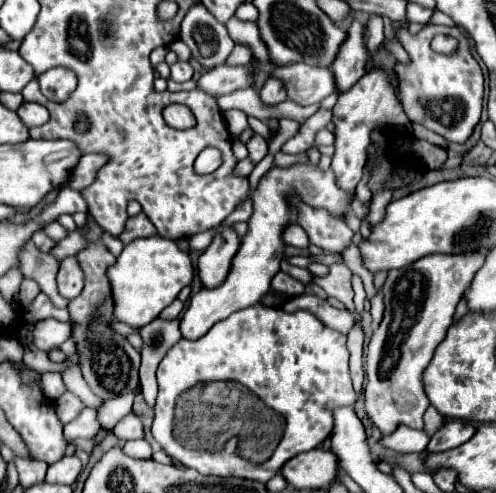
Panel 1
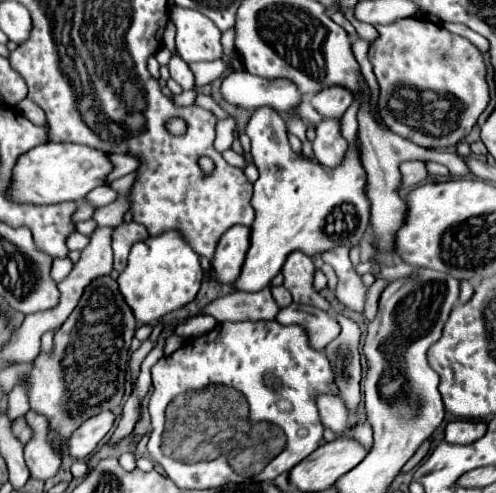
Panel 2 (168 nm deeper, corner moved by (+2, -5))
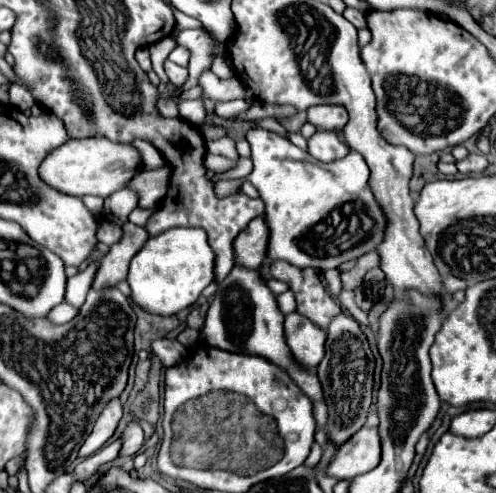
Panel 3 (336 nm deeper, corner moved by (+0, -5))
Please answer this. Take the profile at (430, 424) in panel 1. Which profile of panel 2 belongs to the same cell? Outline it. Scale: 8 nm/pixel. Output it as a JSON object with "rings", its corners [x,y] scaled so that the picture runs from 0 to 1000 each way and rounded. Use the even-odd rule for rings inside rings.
{"rings":[[[853,897],[853,901],[849,901],[849,909],[845,909],[845,913],[837,917],[837,925],[833,925],[829,933],[825,933],[825,941],[810,949],[810,957],[819,959],[829,951],[837,949],[839,945],[843,945],[843,941],[847,941],[853,929],[861,925],[861,917],[865,917],[865,897]]]}

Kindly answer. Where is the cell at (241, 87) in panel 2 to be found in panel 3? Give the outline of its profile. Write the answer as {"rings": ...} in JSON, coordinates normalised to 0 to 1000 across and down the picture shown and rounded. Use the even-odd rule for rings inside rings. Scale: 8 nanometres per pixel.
{"rings":[[[413,142],[401,158],[401,170],[409,174],[413,195],[421,195],[429,207],[462,207],[462,203],[510,203],[514,191],[502,174],[490,174],[474,154],[446,162],[425,142]]]}

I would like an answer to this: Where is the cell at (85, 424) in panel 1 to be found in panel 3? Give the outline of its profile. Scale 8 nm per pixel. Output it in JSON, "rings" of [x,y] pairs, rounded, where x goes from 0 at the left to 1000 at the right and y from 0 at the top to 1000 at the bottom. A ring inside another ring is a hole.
{"rings":[[[228,811],[212,824],[204,844],[196,848],[196,856],[188,864],[188,876],[179,880],[179,888],[167,897],[167,905],[159,913],[159,925],[175,929],[175,925],[192,921],[228,884],[240,852],[244,852],[244,815]]]}

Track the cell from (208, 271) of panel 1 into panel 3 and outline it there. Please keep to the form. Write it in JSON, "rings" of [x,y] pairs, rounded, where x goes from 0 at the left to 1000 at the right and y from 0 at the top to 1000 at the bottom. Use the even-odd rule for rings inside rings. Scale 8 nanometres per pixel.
{"rings":[[[522,438],[502,450],[494,467],[470,491],[474,507],[474,540],[498,540],[502,548],[518,548],[534,523],[542,467],[534,458],[534,442]]]}

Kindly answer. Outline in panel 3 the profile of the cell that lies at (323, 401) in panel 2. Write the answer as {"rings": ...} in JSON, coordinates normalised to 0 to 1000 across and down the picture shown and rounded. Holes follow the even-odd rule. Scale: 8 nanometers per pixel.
{"rings":[[[474,540],[462,552],[462,560],[450,572],[442,572],[433,604],[413,641],[413,661],[405,669],[405,682],[421,702],[438,702],[462,714],[518,718],[571,742],[587,759],[587,767],[599,775],[599,783],[631,815],[651,815],[651,787],[643,783],[639,759],[627,759],[595,742],[587,710],[579,706],[575,682],[571,682],[571,637],[563,633],[554,600],[542,592],[534,564],[526,564],[518,548]]]}

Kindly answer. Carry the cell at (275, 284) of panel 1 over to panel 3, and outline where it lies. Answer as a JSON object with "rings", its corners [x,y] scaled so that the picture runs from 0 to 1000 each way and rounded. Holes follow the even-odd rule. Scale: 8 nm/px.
{"rings":[[[579,588],[579,592],[563,596],[563,600],[558,600],[558,617],[563,617],[563,629],[567,629],[571,637],[591,633],[591,629],[595,629],[595,604],[591,604],[587,588]]]}

